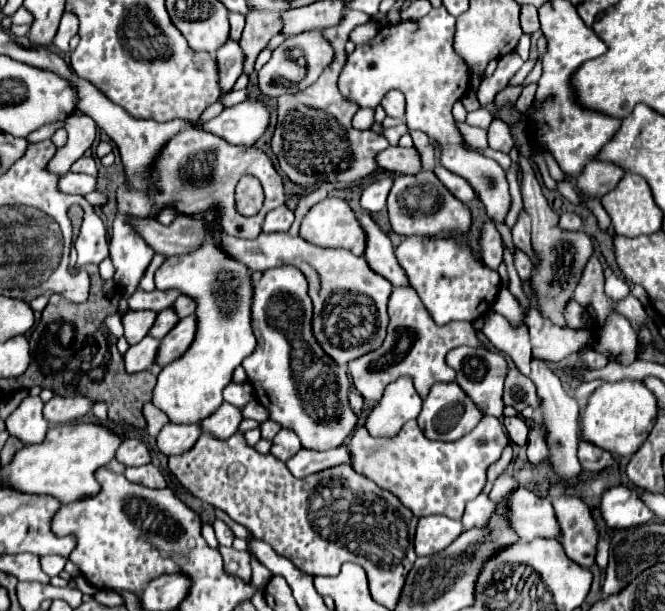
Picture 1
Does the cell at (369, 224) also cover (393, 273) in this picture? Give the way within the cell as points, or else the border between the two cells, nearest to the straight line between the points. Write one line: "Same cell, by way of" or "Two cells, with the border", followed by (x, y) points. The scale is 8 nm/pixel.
Same cell, by way of (396, 272)

